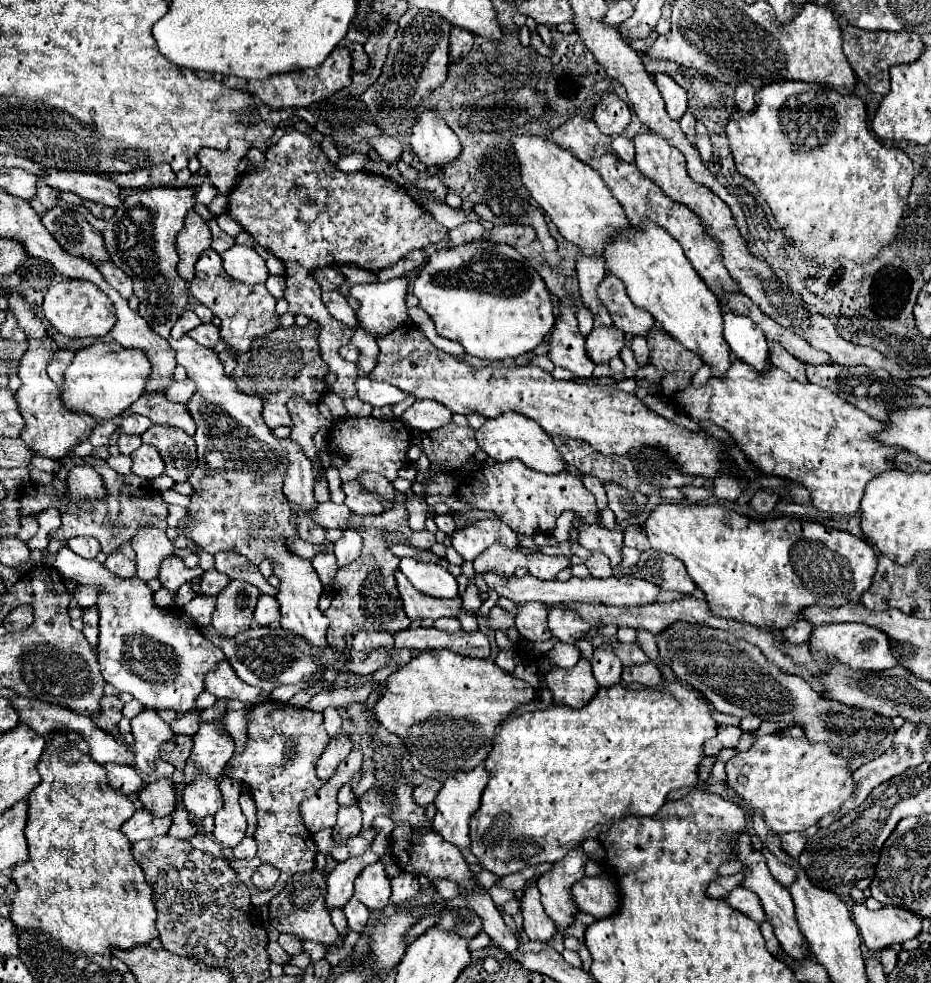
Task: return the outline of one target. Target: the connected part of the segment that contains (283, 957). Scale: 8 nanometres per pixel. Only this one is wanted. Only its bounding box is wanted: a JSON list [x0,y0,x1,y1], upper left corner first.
[266,942,290,964]

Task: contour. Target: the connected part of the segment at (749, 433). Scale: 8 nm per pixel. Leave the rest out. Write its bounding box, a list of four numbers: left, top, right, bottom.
[664,358,900,514]

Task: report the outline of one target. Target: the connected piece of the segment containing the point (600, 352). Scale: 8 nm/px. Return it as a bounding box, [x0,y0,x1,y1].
[586,326,624,362]

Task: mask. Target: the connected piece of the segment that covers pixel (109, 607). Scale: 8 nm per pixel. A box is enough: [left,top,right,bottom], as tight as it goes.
[52,548,224,714]

